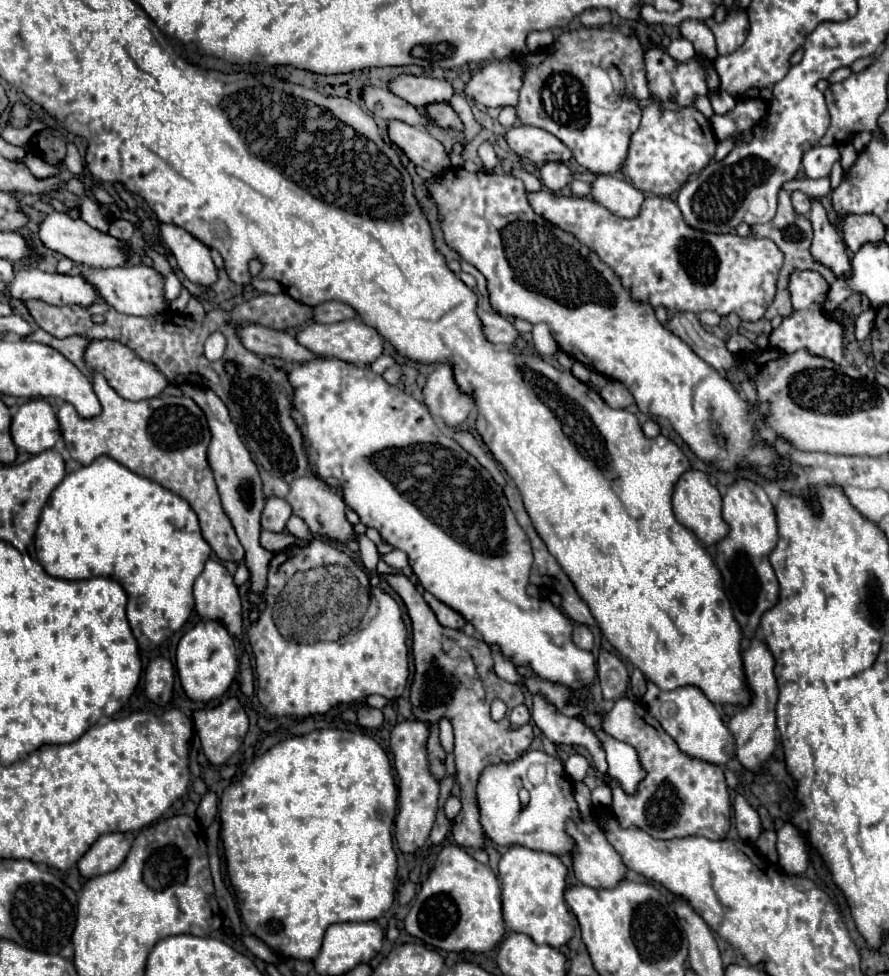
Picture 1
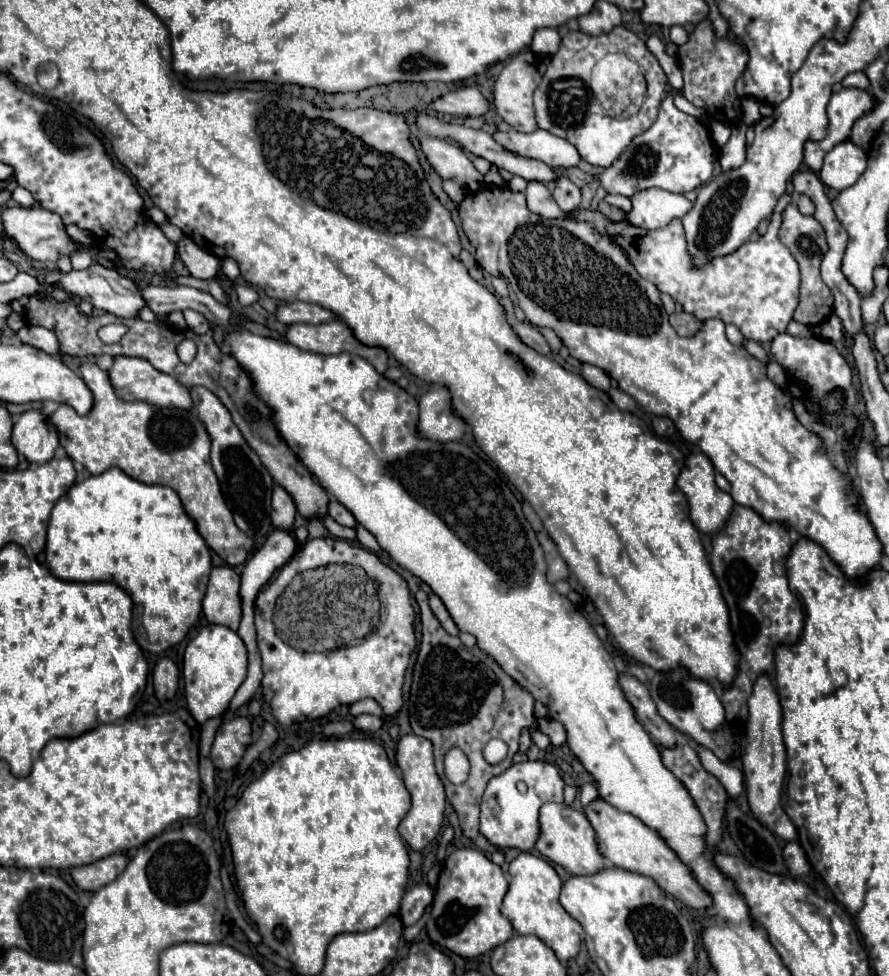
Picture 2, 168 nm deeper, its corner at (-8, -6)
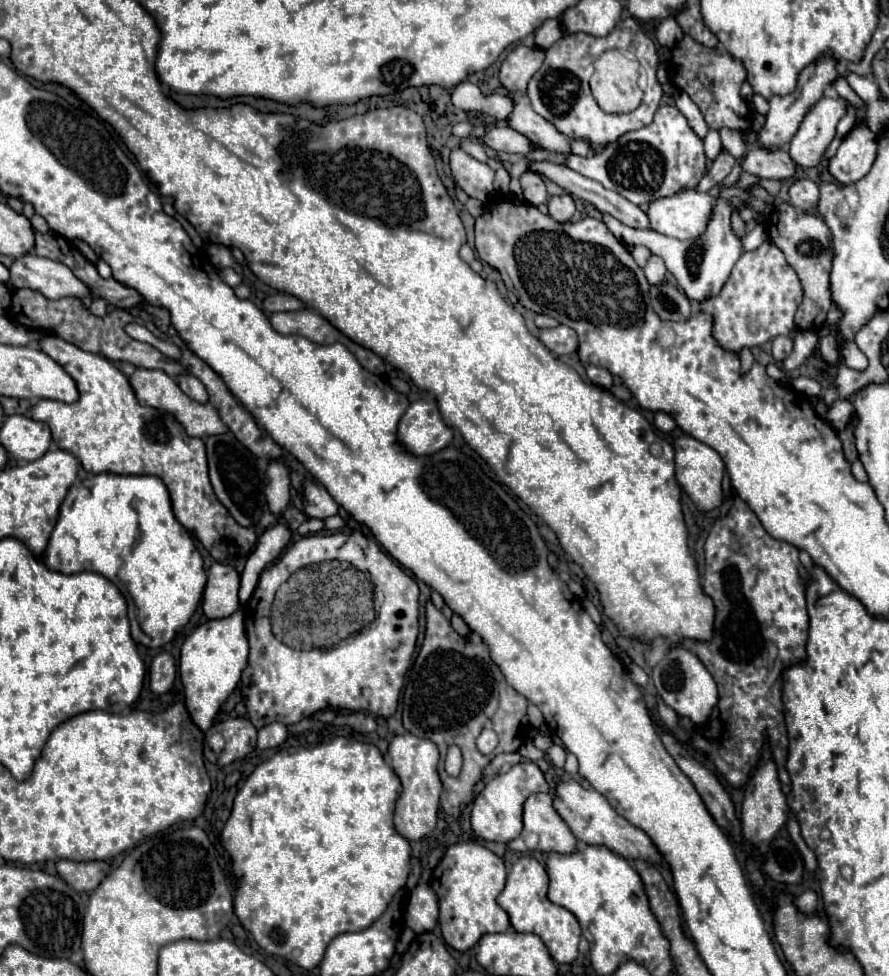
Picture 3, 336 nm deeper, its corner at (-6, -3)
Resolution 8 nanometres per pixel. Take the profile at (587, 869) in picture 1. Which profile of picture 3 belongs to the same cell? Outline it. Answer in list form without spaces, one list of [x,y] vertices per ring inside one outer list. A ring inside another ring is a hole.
[[[532,794],[526,804],[524,804],[524,830],[520,834],[520,838],[508,842],[510,850],[518,850],[522,854],[530,854],[530,852],[574,852],[578,840],[576,836],[570,832],[570,828],[566,828],[566,822],[558,816],[550,794]]]

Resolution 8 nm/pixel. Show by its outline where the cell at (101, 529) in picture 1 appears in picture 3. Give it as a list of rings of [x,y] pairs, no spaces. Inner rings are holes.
[[[102,472],[70,486],[56,526],[46,548],[46,566],[56,572],[98,572],[114,582],[130,604],[132,638],[146,648],[160,648],[168,644],[192,618],[200,606],[206,586],[206,572],[202,556],[188,534],[180,528],[174,516],[170,492],[156,476],[122,476]]]

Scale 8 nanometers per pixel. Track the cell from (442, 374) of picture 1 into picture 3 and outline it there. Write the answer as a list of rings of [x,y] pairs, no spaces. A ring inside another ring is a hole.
[[[416,400],[410,404],[398,424],[398,440],[416,456],[428,456],[452,440],[452,428],[440,418],[434,400]]]

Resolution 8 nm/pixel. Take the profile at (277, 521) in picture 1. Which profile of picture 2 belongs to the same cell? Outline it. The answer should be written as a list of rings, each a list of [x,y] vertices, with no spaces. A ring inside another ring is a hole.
[[[276,487],[272,493],[272,523],[278,529],[288,529],[294,523],[296,505],[284,487]]]

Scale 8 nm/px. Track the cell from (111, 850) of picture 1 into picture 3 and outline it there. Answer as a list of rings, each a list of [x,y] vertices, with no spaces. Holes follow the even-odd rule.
[[[58,860],[56,870],[76,892],[92,892],[94,888],[98,888],[98,884],[112,868],[104,860],[92,860],[92,862]]]

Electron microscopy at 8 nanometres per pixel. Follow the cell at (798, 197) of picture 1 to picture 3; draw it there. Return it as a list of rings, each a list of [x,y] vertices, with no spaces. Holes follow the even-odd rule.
[[[796,180],[790,186],[790,204],[802,212],[812,212],[818,206],[820,190],[812,180]]]

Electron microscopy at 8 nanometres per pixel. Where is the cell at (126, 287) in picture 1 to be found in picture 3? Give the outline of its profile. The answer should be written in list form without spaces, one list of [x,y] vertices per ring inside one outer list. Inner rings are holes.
[[[32,252],[20,256],[10,266],[10,280],[12,288],[32,288],[44,294],[50,300],[58,300],[62,296],[78,296],[86,298],[86,284],[66,268],[66,264],[58,264],[56,260],[46,260],[42,256],[34,256]]]

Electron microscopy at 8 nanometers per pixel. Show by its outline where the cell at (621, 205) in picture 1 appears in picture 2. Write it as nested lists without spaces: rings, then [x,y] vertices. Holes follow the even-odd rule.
[[[652,189],[632,195],[632,205],[634,209],[626,215],[626,221],[634,227],[654,231],[666,227],[674,219],[682,219],[694,203],[686,195]]]

